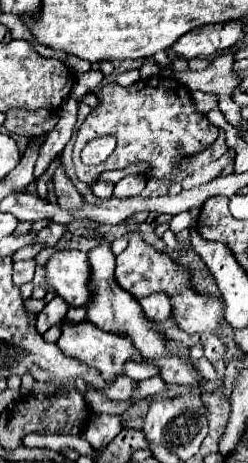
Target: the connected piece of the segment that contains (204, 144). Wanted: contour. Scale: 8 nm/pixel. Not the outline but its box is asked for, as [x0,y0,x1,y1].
[73,77,217,183]

